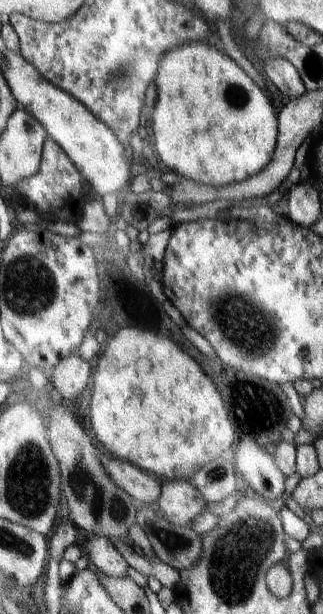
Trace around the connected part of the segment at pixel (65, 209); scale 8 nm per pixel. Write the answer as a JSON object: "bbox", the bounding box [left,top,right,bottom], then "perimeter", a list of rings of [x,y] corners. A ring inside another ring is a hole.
{"bbox":[17,137,89,224],"perimeter":[[[47,137],[44,141],[40,169],[36,172],[36,175],[28,177],[28,179],[22,179],[17,187],[19,193],[34,205],[35,211],[41,217],[60,219],[72,224],[77,222],[77,217],[82,212],[89,190],[88,184],[84,181],[84,177],[80,175],[80,171],[76,169],[76,165],[68,159],[68,155],[50,137]]]}

